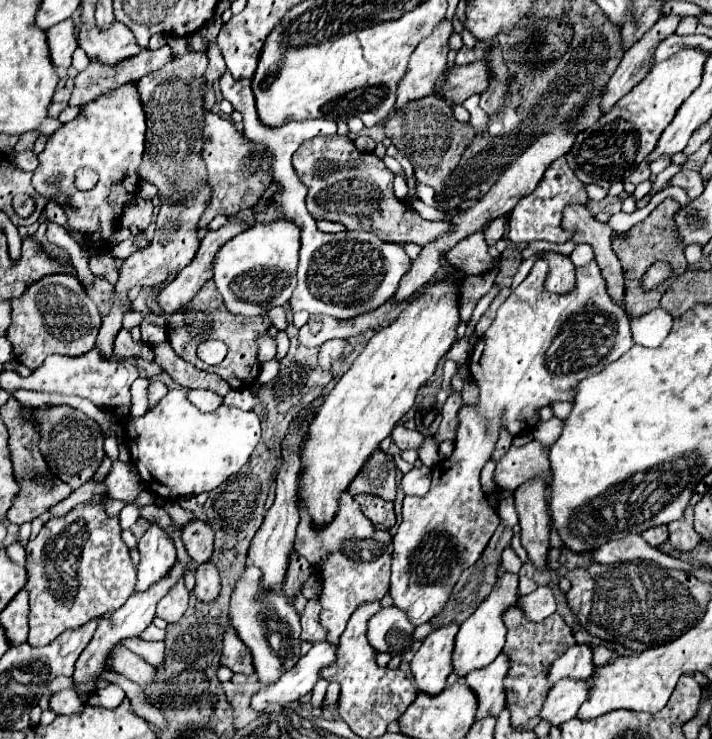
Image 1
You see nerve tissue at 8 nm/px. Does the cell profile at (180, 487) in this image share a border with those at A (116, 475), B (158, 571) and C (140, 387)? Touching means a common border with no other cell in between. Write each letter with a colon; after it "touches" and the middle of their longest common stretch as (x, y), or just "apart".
A: touches (138, 474)
B: apart
C: touches (136, 416)

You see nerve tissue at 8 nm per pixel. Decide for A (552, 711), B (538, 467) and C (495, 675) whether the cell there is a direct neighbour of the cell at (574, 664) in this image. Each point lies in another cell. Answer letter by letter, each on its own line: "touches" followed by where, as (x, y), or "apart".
A: touches (570, 679)
B: apart
C: apart

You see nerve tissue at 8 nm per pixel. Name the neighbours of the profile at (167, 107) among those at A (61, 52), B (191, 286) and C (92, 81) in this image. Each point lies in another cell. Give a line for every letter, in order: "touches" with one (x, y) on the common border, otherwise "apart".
A: apart
B: touches (194, 255)
C: touches (162, 66)

